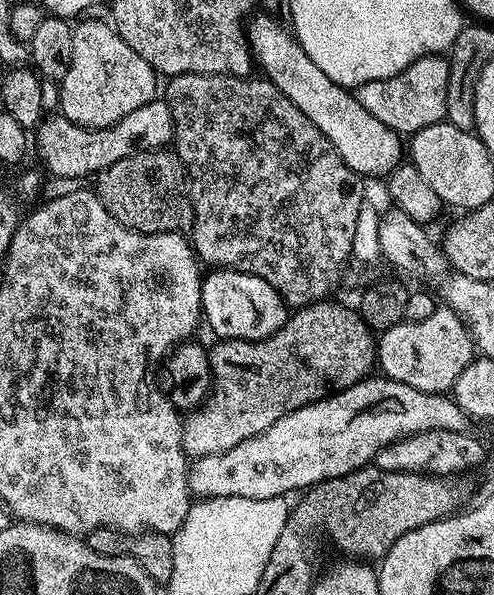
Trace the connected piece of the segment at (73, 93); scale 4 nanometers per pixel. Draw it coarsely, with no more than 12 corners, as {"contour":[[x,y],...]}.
{"contour":[[109,21],[74,26],[60,113],[114,126],[156,72]]}

